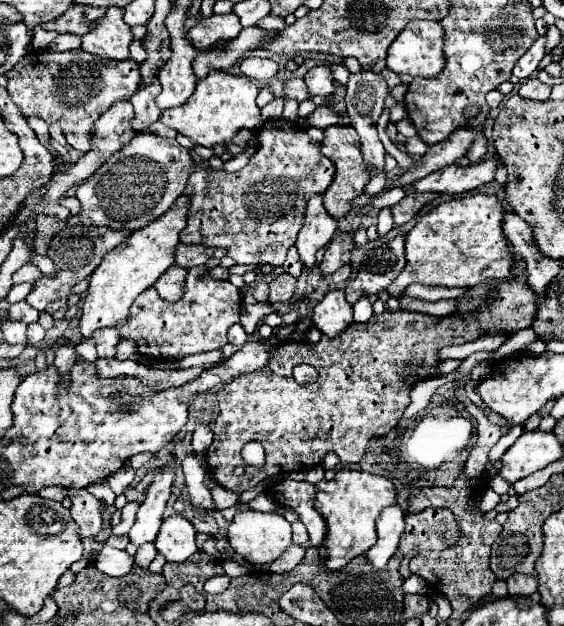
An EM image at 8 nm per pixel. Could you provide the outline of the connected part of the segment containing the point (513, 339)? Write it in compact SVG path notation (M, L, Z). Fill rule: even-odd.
M532 328L518 330L518 332L510 334L508 342L506 342L504 346L500 346L500 348L494 352L494 356L496 356L496 360L510 358L512 354L516 354L516 352L522 352L522 350L524 350L528 344L532 344L534 340L544 340L544 338L540 338L536 332L532 332Z

